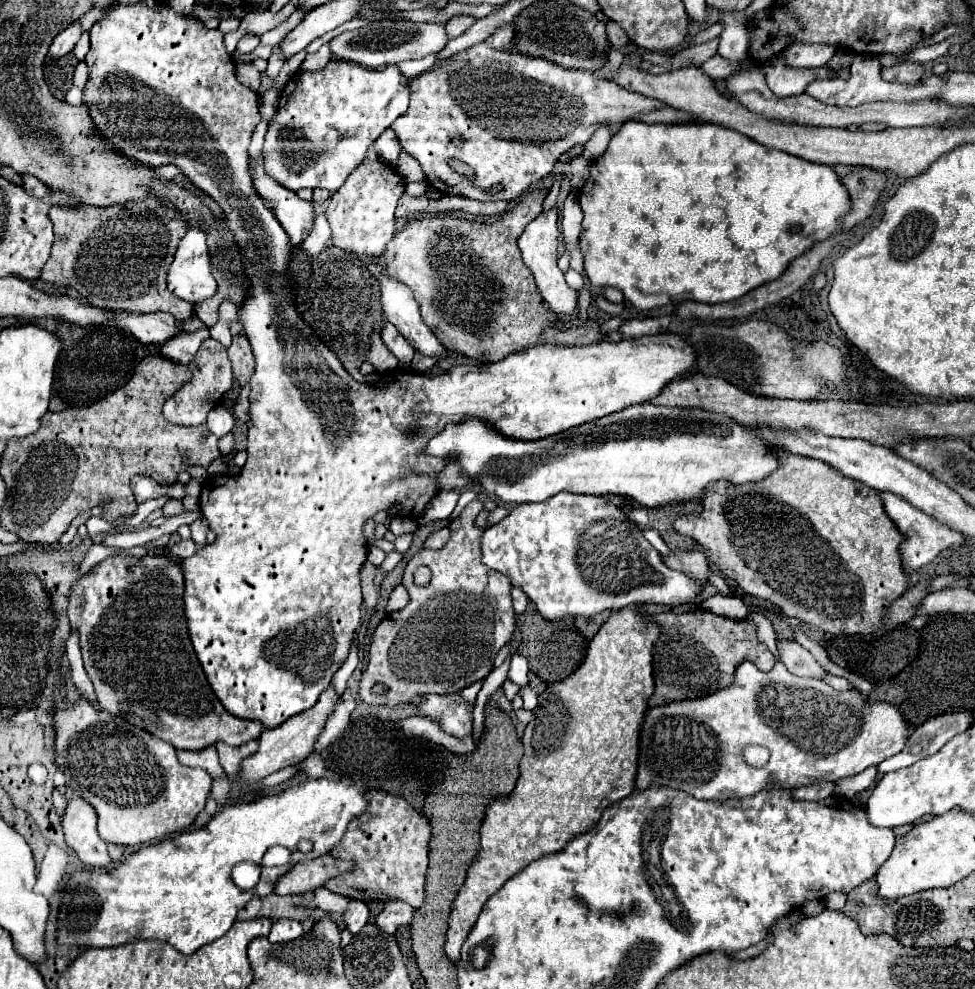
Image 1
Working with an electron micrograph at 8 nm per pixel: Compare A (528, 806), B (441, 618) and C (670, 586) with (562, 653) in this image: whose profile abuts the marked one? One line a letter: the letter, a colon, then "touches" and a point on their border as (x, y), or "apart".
A: touches (576, 670)
B: touches (516, 623)
C: touches (545, 617)

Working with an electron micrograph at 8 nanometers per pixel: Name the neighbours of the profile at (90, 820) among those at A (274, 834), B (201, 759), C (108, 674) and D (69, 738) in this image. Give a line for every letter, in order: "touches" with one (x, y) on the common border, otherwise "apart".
A: touches (94, 868)
B: apart
C: apart
D: touches (96, 813)

